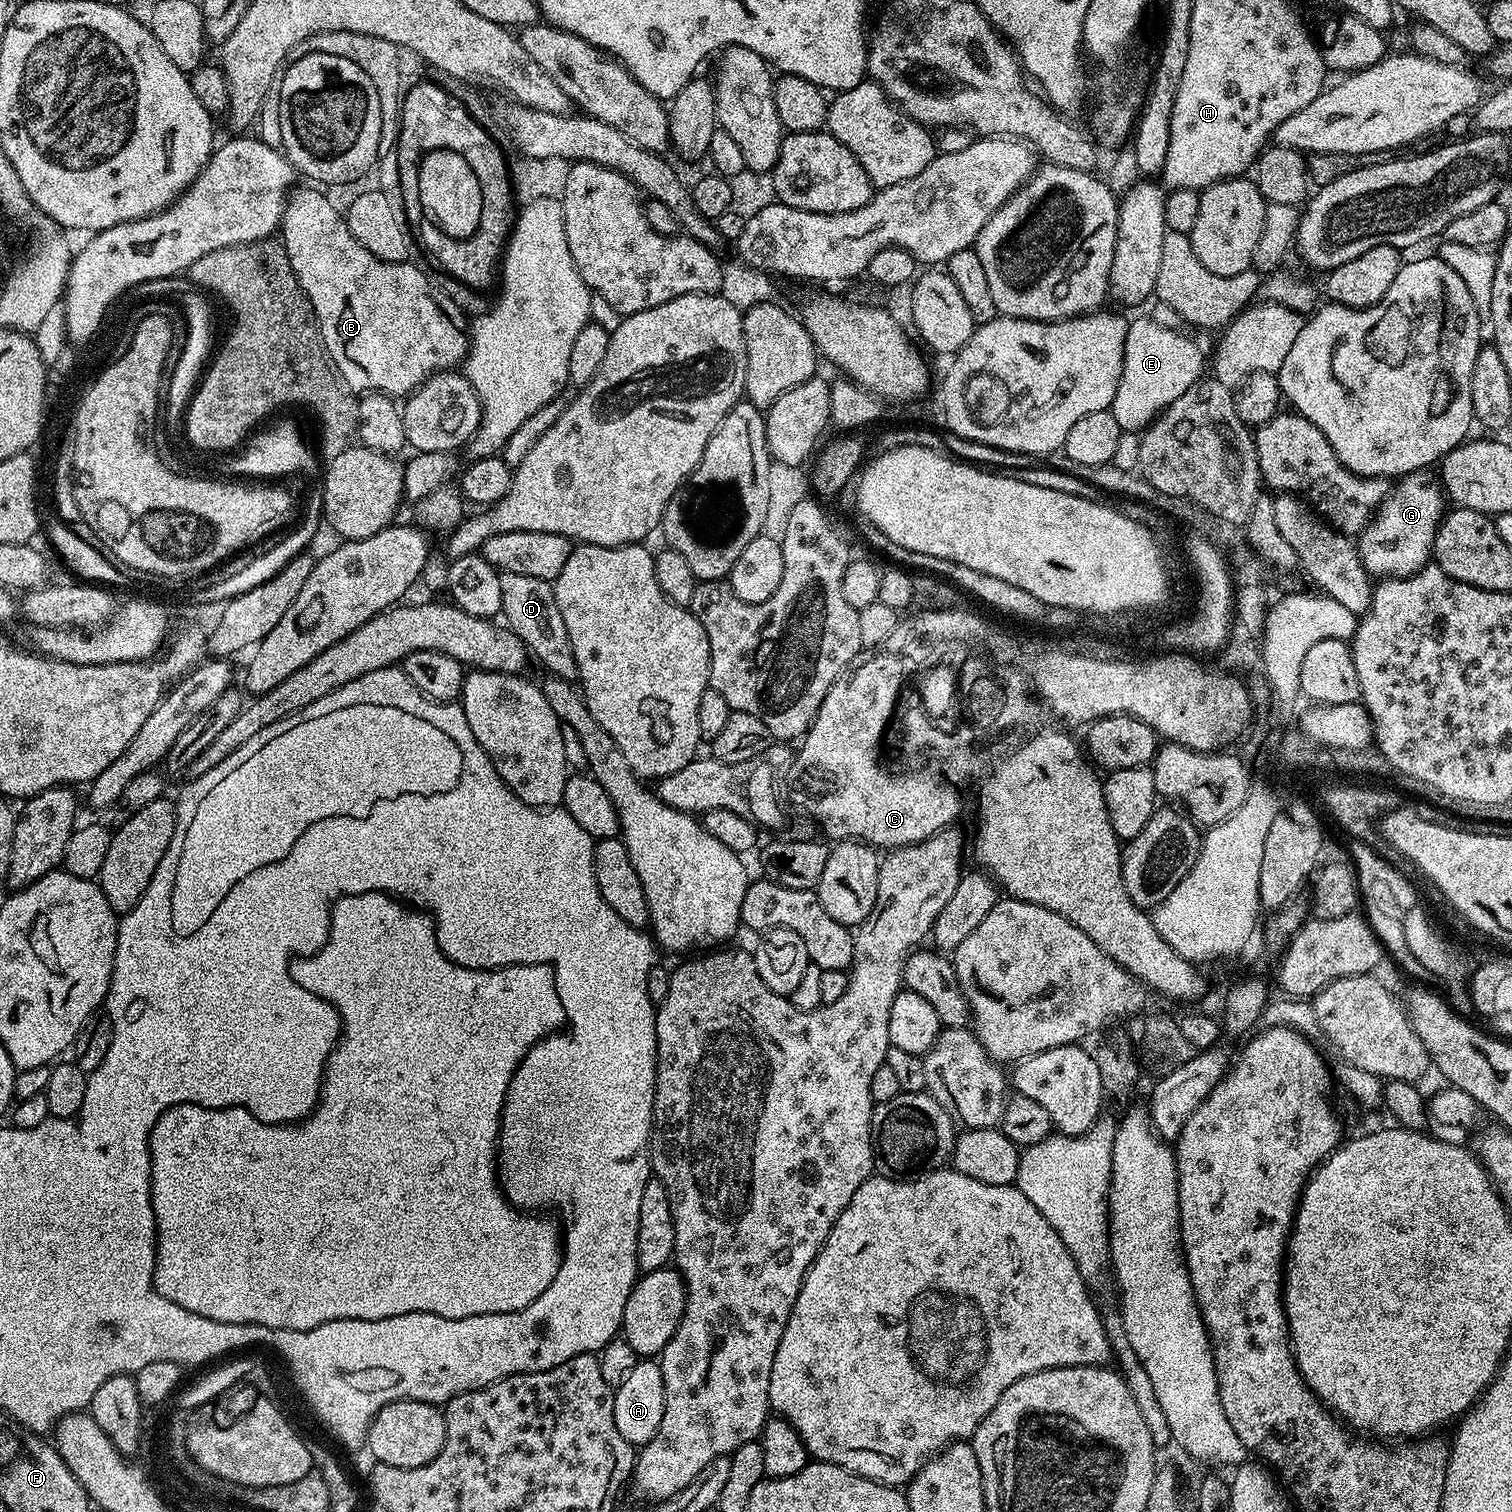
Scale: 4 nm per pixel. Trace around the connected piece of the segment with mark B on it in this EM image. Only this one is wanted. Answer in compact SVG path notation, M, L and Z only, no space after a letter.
M315 187L298 188L285 203L279 231L284 232L282 243L290 258L290 266L314 306L324 350L344 387L356 394L380 392L389 397L404 398L435 372L447 372L463 365L470 343L466 320L464 324L450 297L444 296L441 300L436 297L436 288L428 281L429 273L407 262L395 264L370 254L370 250L350 234L347 219L329 205L323 191Z

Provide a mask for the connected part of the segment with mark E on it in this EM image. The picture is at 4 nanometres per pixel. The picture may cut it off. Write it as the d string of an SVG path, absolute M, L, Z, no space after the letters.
M1132 318L1128 323L1126 346L1123 350L1123 368L1118 390L1110 411L1114 414L1123 433L1138 434L1146 430L1165 408L1182 396L1190 386L1203 377L1206 354L1190 338L1148 318Z

